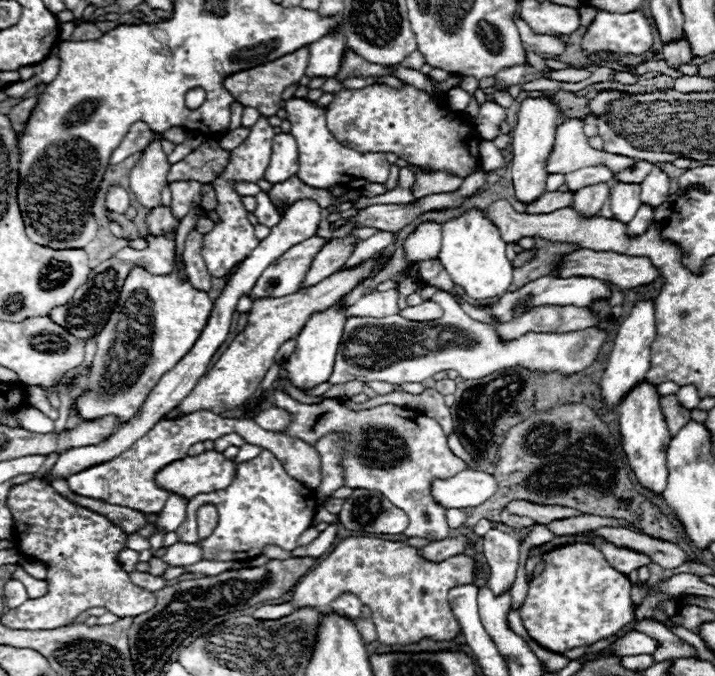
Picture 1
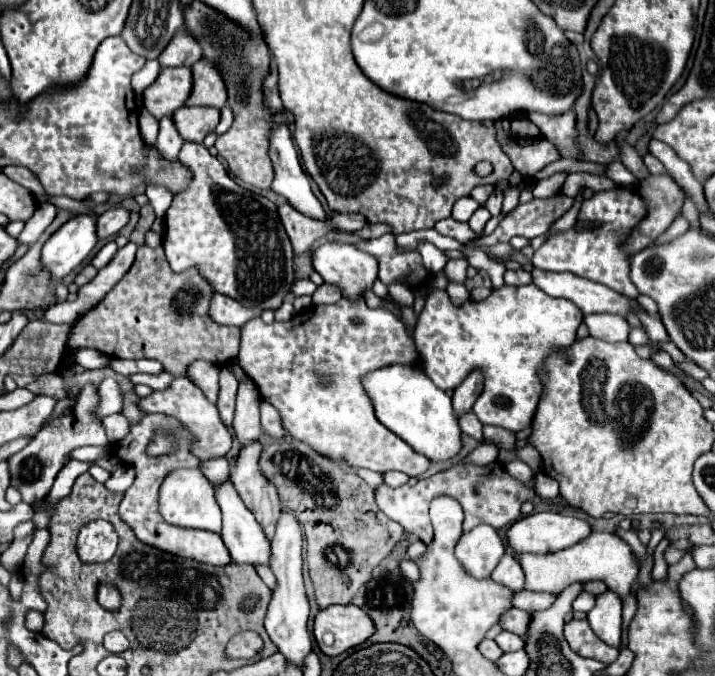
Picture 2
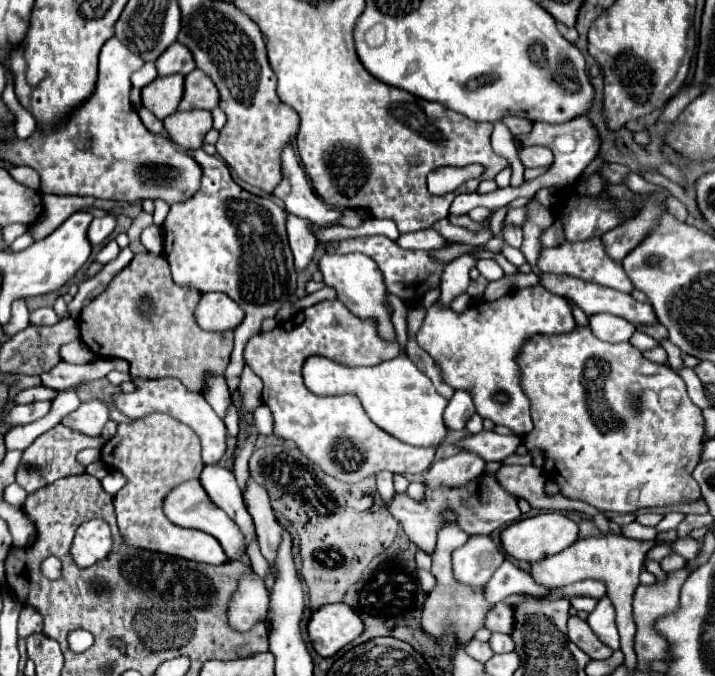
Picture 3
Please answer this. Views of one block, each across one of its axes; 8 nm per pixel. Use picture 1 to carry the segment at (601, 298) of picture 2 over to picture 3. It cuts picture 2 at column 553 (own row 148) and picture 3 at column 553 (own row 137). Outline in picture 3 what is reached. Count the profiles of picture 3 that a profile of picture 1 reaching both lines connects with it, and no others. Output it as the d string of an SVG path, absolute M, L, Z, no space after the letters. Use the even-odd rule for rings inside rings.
M542 274L542 276L540 276L540 282L542 282L542 286L544 286L546 290L550 290L550 292L554 292L554 294L558 292L560 296L566 296L566 298L572 298L572 300L584 310L586 316L594 316L594 314L600 314L600 312L608 312L608 314L626 318L626 320L632 322L636 328L658 324L658 318L656 318L652 306L650 306L648 302L638 302L638 300L634 300L630 294L616 292L616 290L612 290L612 288L604 288L604 286L600 286L600 284L592 284L592 282L574 278L574 276Z

